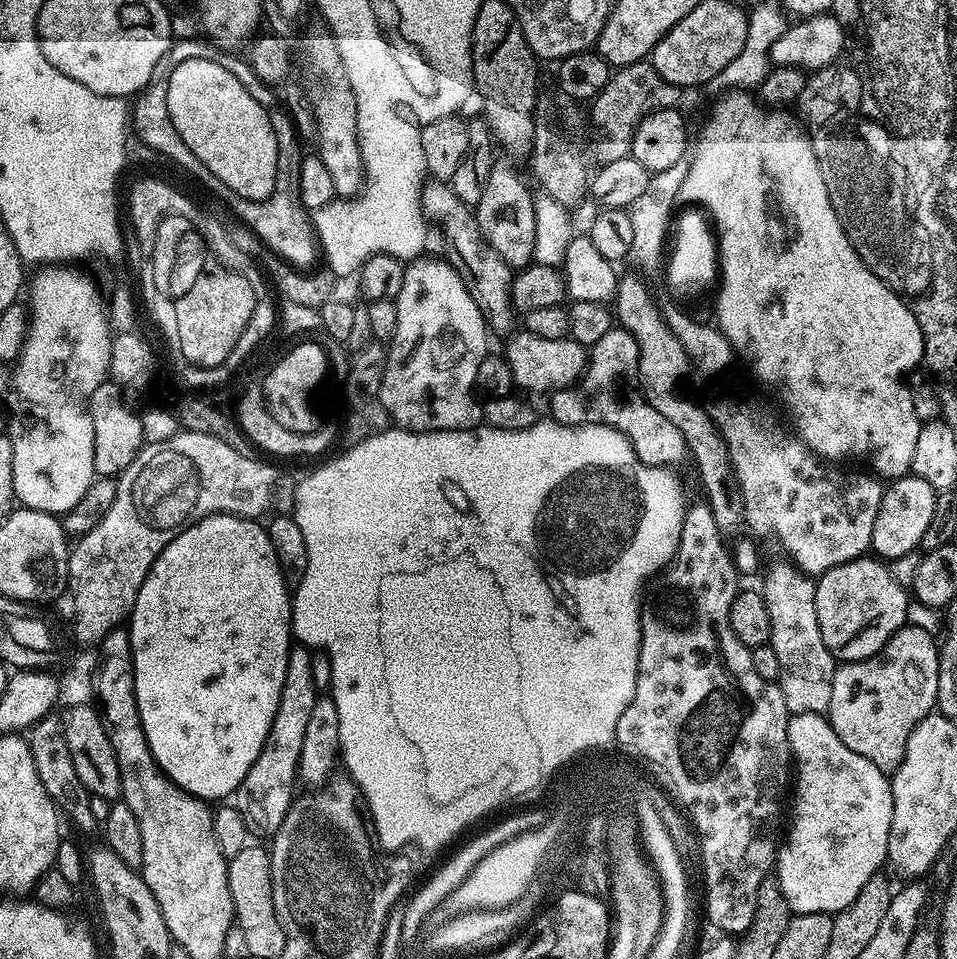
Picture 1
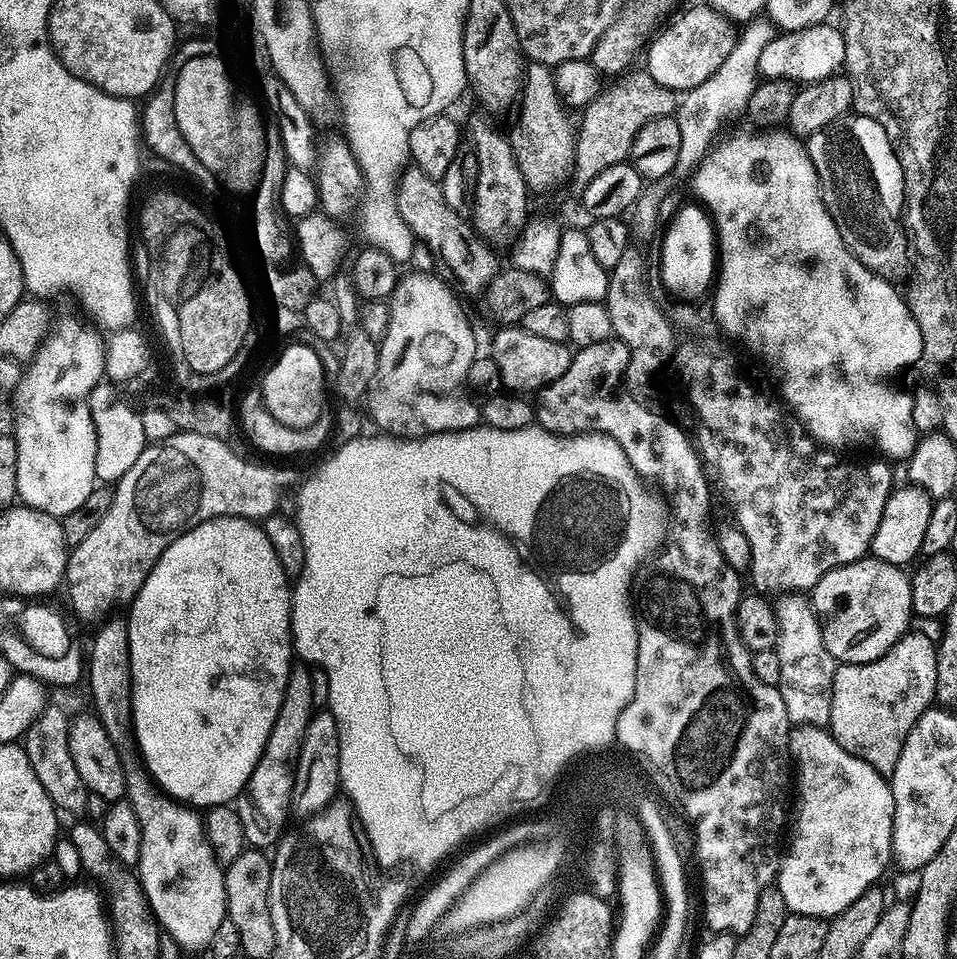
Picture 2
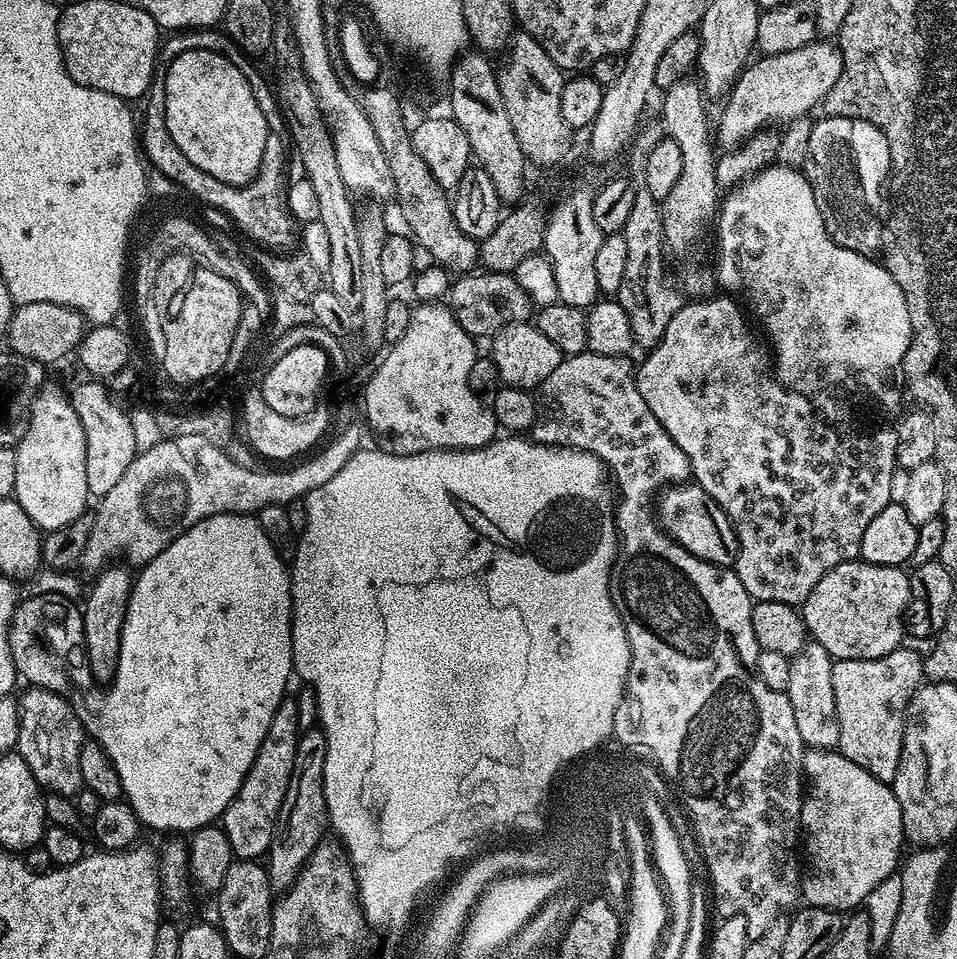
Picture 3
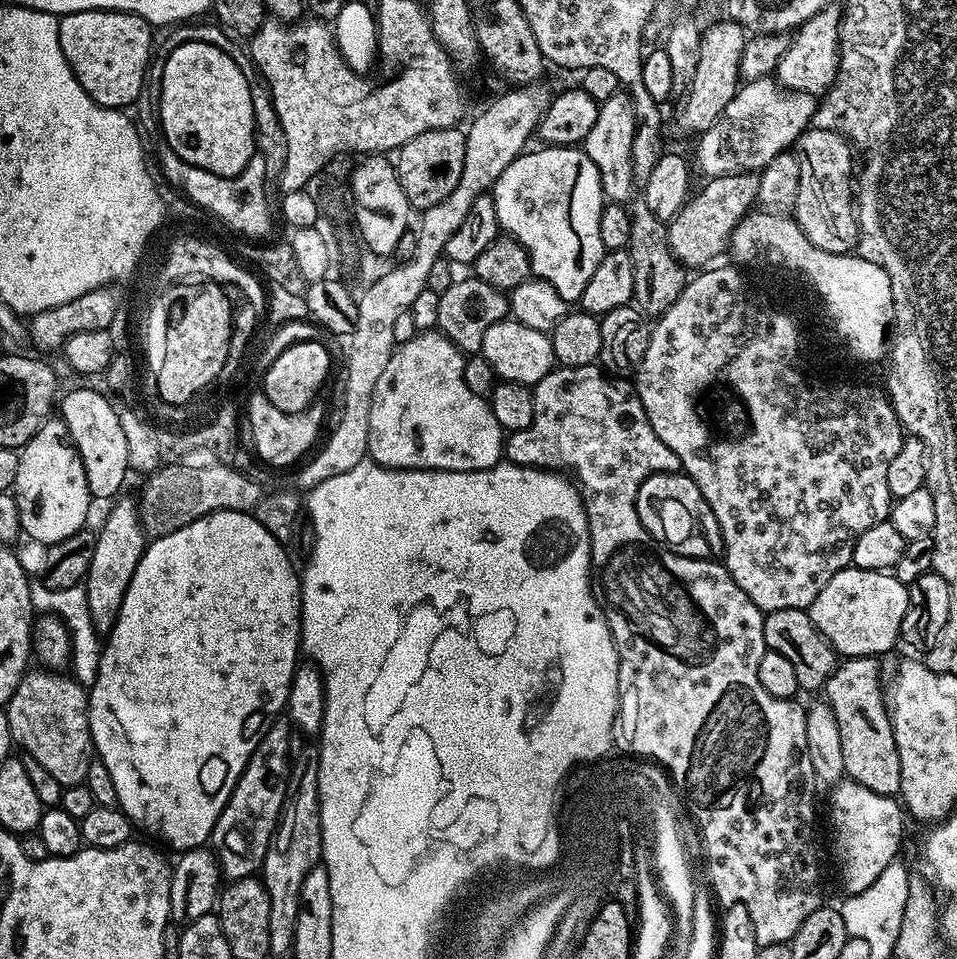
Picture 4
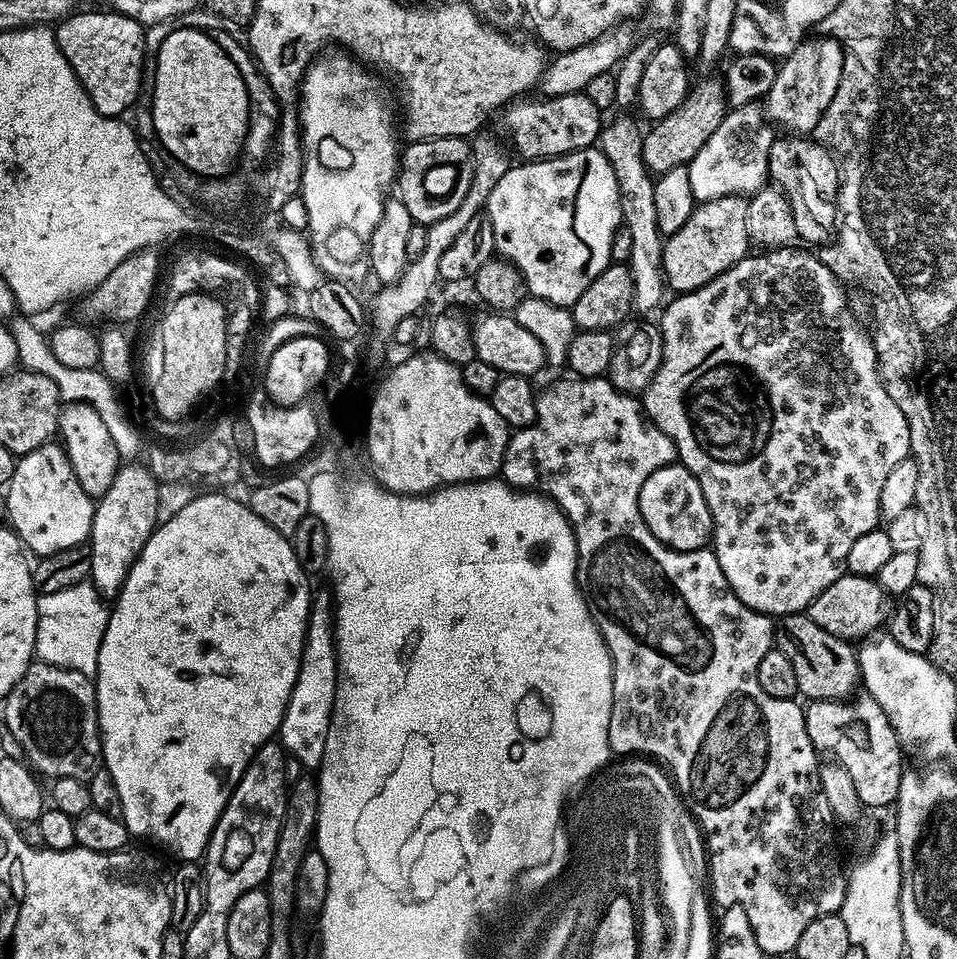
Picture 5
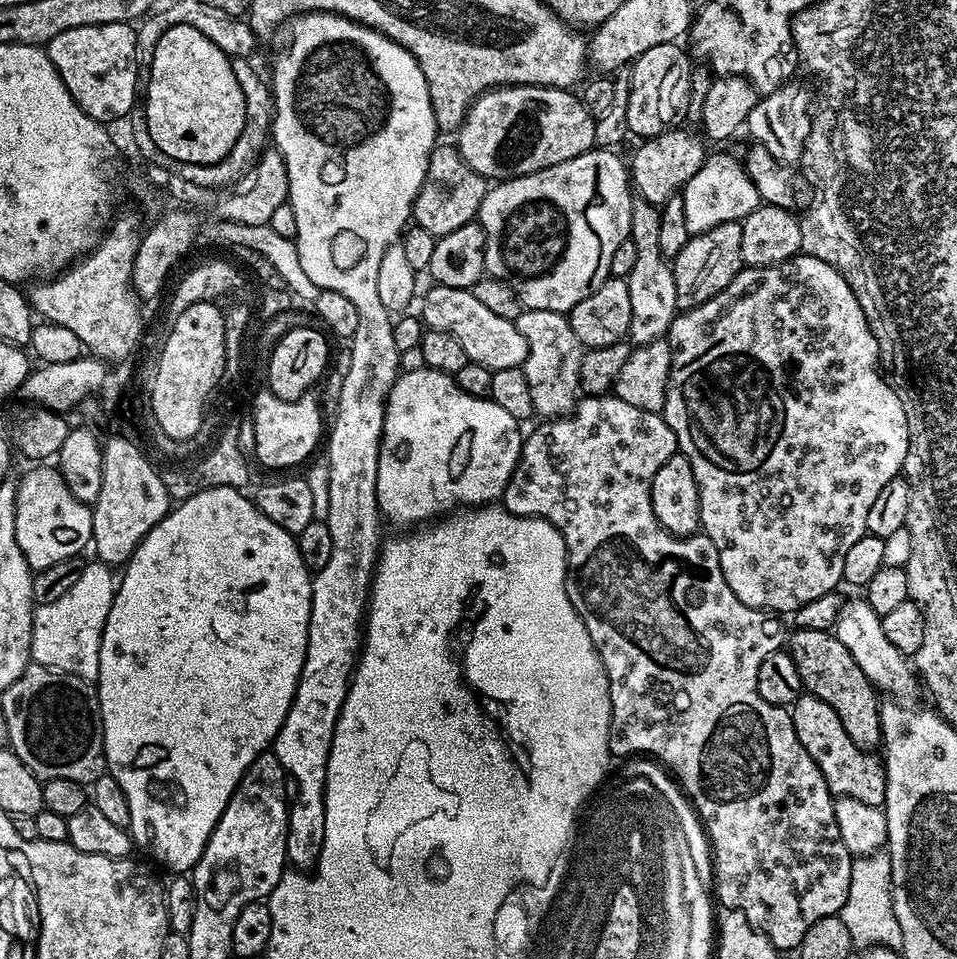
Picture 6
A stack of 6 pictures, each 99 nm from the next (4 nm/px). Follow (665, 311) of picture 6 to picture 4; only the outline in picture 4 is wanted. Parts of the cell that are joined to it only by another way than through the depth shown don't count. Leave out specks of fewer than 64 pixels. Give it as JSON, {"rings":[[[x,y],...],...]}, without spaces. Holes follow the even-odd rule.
{"rings":[[[617,94],[600,104],[598,118],[594,118],[594,126],[590,134],[586,134],[582,145],[590,162],[598,166],[598,178],[602,182],[605,201],[627,205],[633,199],[632,191],[637,191],[638,186],[632,177],[630,146],[634,146],[632,99],[627,94]]]}

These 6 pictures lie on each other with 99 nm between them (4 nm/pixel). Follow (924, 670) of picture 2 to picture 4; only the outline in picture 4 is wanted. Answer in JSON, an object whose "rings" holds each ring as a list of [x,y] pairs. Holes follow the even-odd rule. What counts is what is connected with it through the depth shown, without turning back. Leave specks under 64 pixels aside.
{"rings":[[[848,658],[833,668],[822,692],[834,710],[838,734],[842,734],[842,758],[847,779],[856,780],[874,794],[896,796],[900,790],[898,746],[891,726],[885,689],[880,686],[880,668],[872,658]]]}

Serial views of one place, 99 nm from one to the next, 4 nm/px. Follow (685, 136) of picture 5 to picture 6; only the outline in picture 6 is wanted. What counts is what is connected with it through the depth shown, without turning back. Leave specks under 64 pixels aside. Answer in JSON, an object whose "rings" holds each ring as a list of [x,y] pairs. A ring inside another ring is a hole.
{"rings":[[[677,126],[657,136],[647,137],[641,143],[644,145],[633,154],[632,160],[630,159],[630,182],[639,197],[646,202],[663,206],[668,199],[683,189],[687,181],[693,178],[704,164],[705,141],[686,129],[687,127]]]}

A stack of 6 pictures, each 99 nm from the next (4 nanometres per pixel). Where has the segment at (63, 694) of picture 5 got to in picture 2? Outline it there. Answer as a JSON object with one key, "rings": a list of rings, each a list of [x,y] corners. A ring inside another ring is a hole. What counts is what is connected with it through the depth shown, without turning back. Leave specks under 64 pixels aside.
{"rings":[[[49,703],[41,709],[36,720],[24,733],[22,747],[30,760],[34,774],[38,774],[38,782],[42,782],[42,790],[46,790],[46,794],[57,809],[61,813],[80,814],[84,812],[89,791],[78,775],[78,769],[74,767],[74,758],[70,758],[69,723],[70,716],[67,716],[58,705]]]}

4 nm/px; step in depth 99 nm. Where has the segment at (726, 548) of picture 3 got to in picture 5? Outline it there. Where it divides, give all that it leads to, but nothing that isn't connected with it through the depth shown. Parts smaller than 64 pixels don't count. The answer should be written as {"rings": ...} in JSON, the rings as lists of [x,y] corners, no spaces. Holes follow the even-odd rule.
{"rings":[[[677,462],[660,467],[647,478],[639,491],[640,516],[648,529],[668,548],[695,552],[705,547],[712,535],[712,515],[698,480],[687,467]]]}

